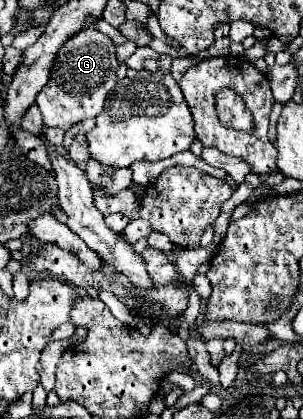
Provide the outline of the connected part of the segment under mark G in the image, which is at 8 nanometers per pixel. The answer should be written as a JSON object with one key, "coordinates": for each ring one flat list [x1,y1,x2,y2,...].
{"coordinates":[[87,20,83,30,59,48,59,56,55,56,55,64,51,66,51,80,35,100,43,114,45,126,67,130,85,118,97,118,105,110,107,94,117,82,115,72,119,68,119,60,115,48,115,42,97,30,97,20]]}

